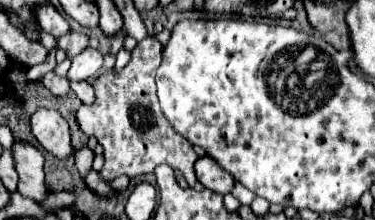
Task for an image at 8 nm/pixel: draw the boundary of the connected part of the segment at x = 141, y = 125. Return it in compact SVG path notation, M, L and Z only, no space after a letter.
M152 37L140 41L132 51L132 59L120 73L112 69L94 79L96 101L78 109L78 125L88 137L94 135L104 149L104 169L100 171L104 179L154 173L160 163L166 163L172 169L180 169L194 191L202 191L202 183L194 175L194 163L198 155L194 153L192 143L174 131L158 105L154 77L160 61L162 45Z

